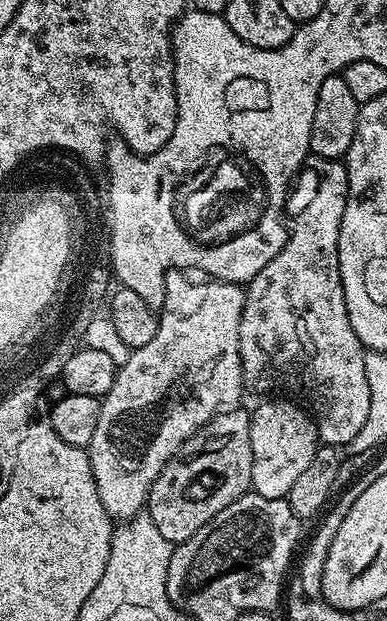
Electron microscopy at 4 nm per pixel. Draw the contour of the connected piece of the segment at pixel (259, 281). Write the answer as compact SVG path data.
M311 157L308 162L308 170L318 177L318 183L314 186L314 195L302 206L302 211L291 221L288 226L286 243L280 248L276 260L256 272L256 276L245 287L246 299L244 300L244 312L240 316L240 360L242 361L242 385L247 391L255 390L258 396L285 396L301 404L307 411L312 412L314 427L318 430L318 437L325 445L339 448L349 447L351 440L356 437L356 432L364 428L364 420L368 420L368 408L370 407L370 393L368 392L368 375L364 372L364 360L367 351L361 340L352 332L352 324L348 320L348 308L344 304L344 288L340 280L340 260L338 259L338 241L340 240L340 220L344 216L346 198L348 192L348 172L345 161L336 158Z

